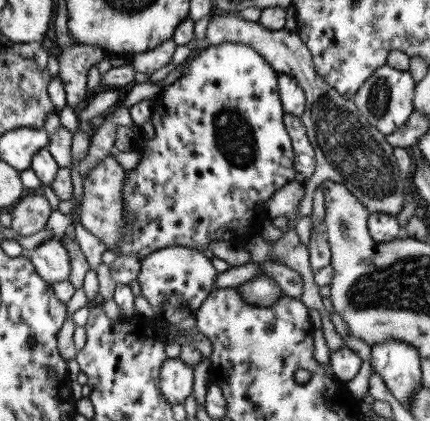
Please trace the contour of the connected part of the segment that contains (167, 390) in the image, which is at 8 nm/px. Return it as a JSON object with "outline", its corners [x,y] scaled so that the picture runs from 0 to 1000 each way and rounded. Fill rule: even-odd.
{"outline":[[[384,853],[370,881],[370,929],[402,962],[423,960],[444,933],[447,874],[412,853]]]}

